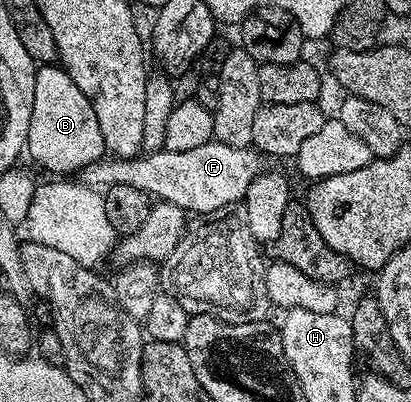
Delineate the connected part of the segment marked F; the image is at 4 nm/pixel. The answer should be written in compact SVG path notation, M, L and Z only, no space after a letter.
M212 141L197 145L197 149L149 151L134 159L104 157L81 171L81 182L92 189L133 185L133 189L146 191L156 200L177 205L188 213L196 211L199 217L207 217L242 200L249 185L261 172L258 158L260 156L254 150L246 147Z

